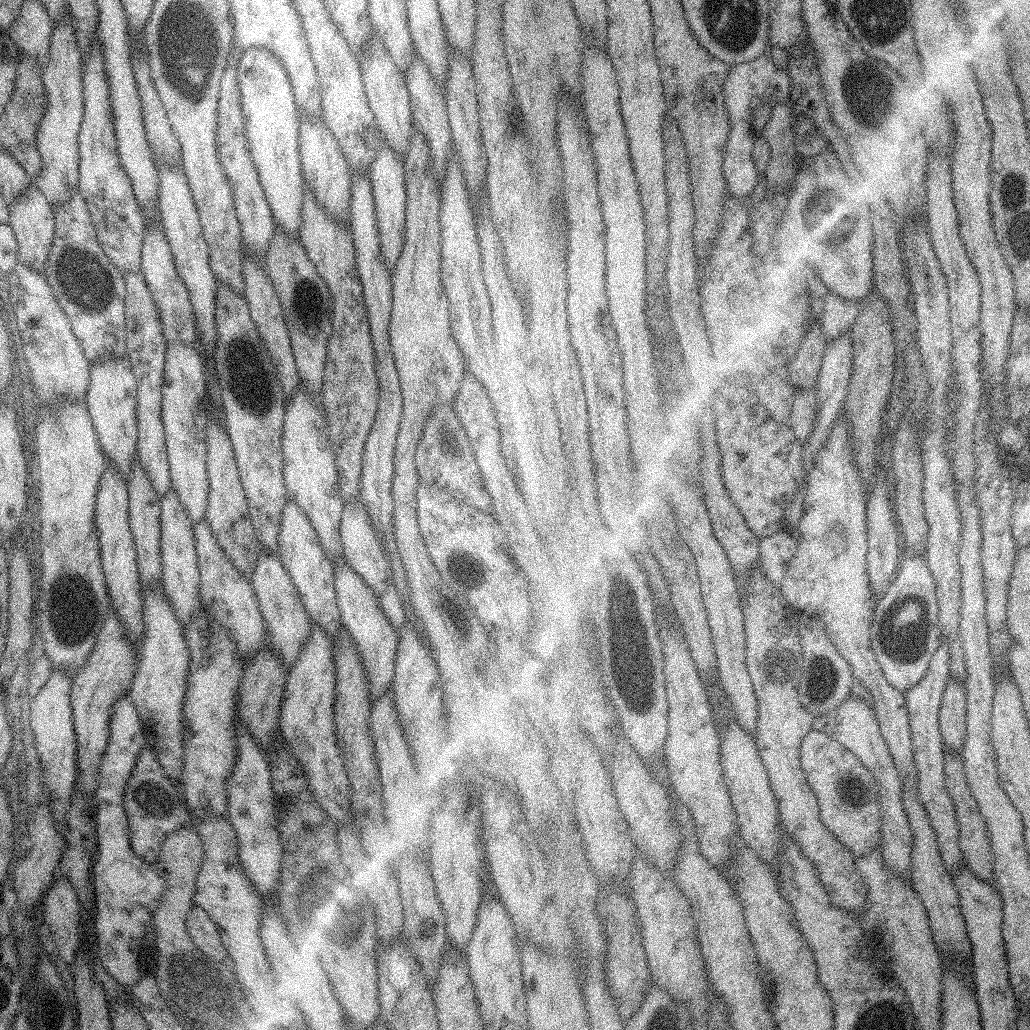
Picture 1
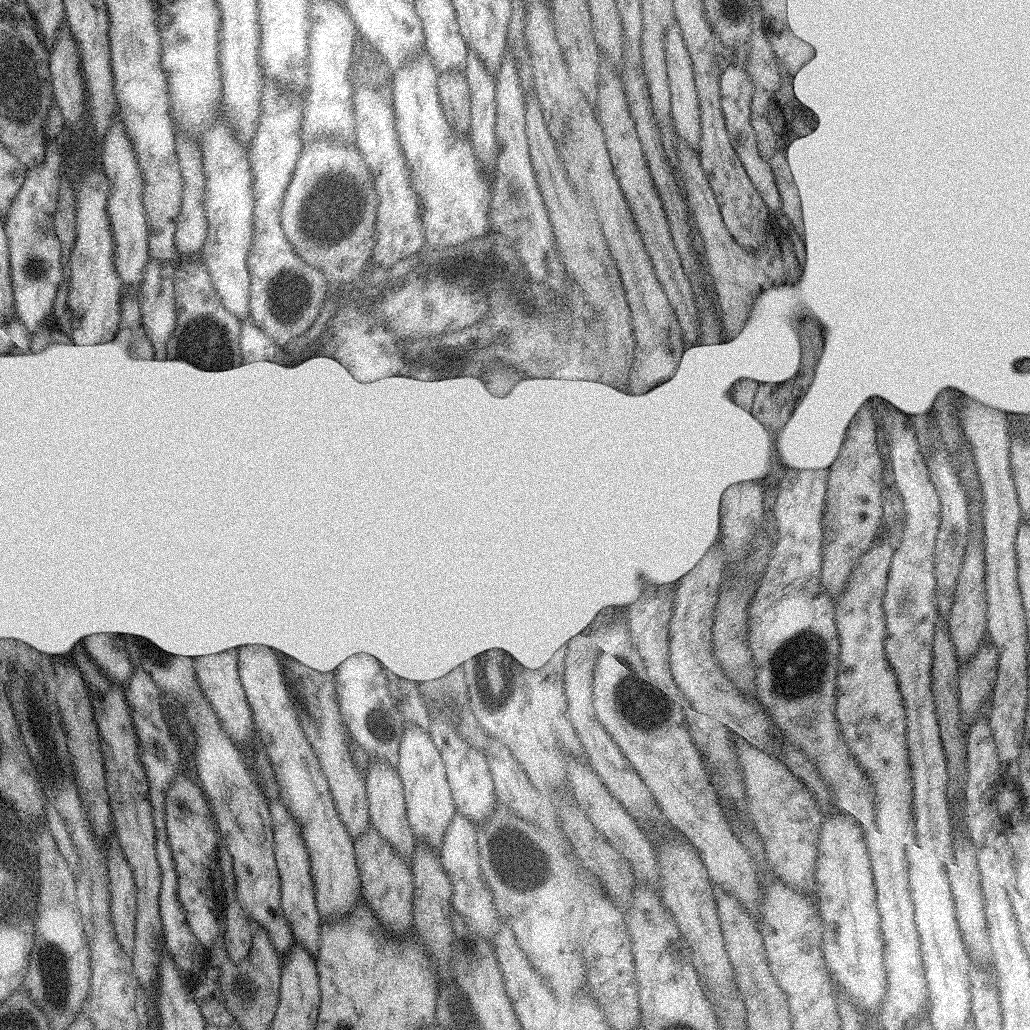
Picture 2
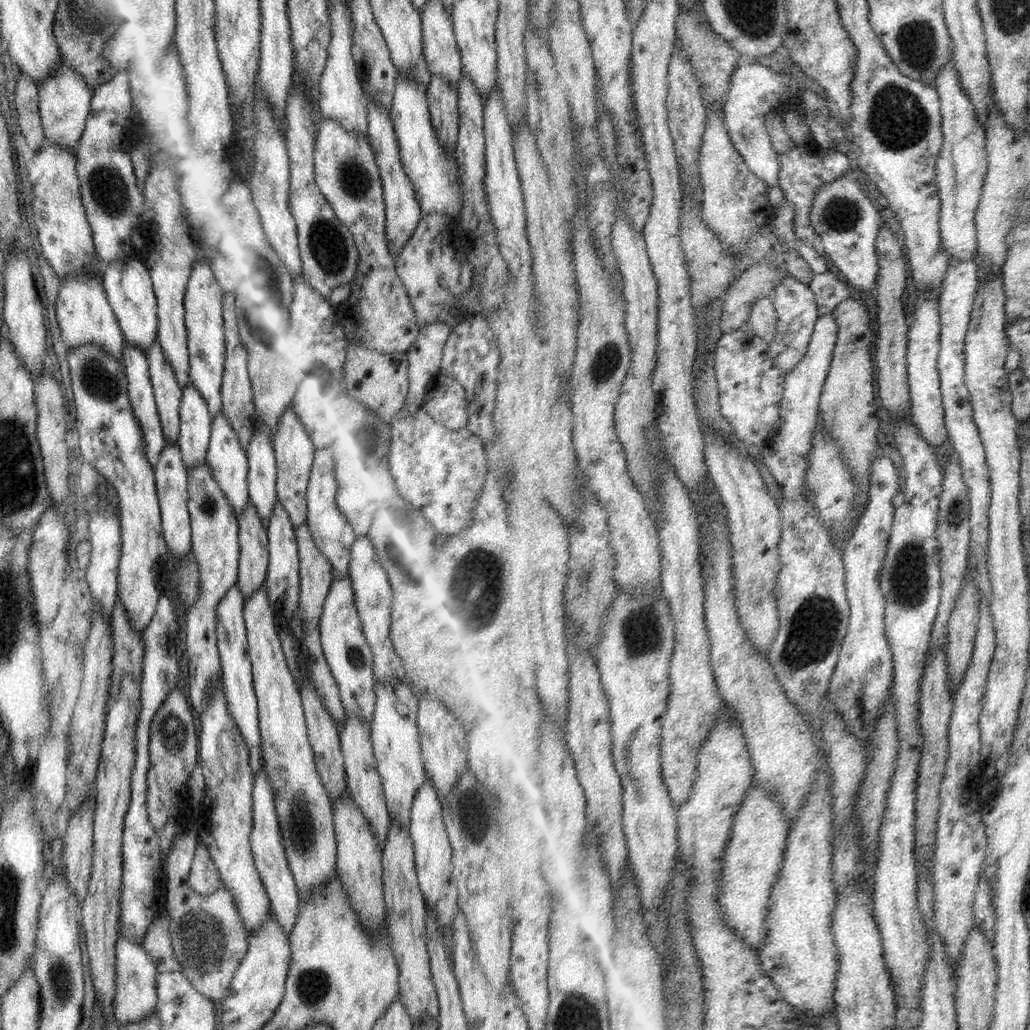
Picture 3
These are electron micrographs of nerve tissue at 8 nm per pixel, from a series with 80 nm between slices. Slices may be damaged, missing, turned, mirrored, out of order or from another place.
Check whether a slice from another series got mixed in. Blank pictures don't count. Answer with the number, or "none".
none

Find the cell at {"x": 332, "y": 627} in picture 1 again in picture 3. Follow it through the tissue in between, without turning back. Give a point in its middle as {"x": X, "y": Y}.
{"x": 293, "y": 452}

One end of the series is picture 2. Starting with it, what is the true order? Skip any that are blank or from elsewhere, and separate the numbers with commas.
2, 3, 1

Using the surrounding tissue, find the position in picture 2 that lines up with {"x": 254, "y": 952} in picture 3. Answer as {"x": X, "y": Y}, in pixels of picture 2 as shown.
{"x": 288, "y": 1004}

